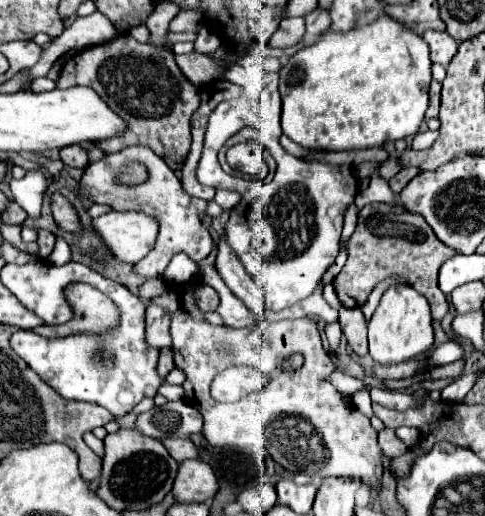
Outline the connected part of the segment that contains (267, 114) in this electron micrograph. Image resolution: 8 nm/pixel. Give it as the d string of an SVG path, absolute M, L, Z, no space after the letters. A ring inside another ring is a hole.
M265 74L265 84L263 88L249 100L249 104L243 104L243 98L221 102L213 114L209 116L207 124L207 134L205 134L205 148L201 162L197 166L197 178L201 184L213 186L213 188L229 188L237 190L241 194L241 202L237 208L233 208L231 218L225 226L225 238L233 254L241 260L245 270L263 284L265 288L265 298L267 298L267 308L273 312L279 312L287 306L293 306L295 302L307 298L321 282L321 276L325 270L335 262L339 254L339 236L343 230L343 218L347 206L355 202L355 196L359 192L359 182L357 174L351 166L337 166L337 164L327 164L319 160L303 160L295 158L285 148L279 144L281 138L281 96L277 90L279 74ZM245 126L253 126L257 130L265 130L265 146L271 150L271 154L277 160L277 174L275 178L267 184L261 180L243 180L229 176L221 170L217 162L217 150L219 144L225 144L235 132L239 132Z

